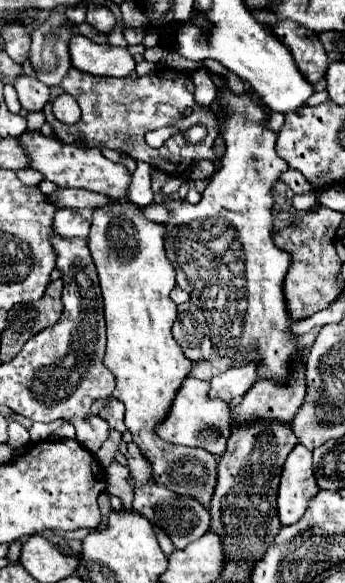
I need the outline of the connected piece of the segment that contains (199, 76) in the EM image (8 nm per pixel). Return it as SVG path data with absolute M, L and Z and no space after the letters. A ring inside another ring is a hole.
M196 70L196 72L192 72L192 82L196 86L196 92L194 92L196 102L200 106L210 106L216 96L216 86L214 86L212 76L206 70Z

